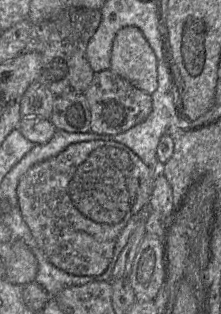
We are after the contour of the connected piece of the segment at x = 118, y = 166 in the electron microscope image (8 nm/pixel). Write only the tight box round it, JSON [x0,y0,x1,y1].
[17,140,159,276]

